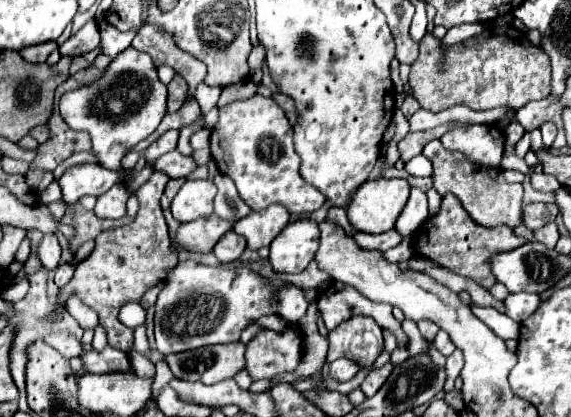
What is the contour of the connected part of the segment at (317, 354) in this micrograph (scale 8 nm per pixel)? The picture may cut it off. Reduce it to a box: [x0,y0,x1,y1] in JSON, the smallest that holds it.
[249,301,327,393]

